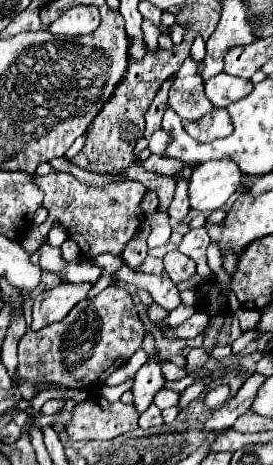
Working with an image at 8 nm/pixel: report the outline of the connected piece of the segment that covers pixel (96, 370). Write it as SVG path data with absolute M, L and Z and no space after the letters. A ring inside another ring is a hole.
M118 284L102 290L94 300L78 302L70 314L38 332L26 332L18 344L16 374L24 400L32 400L40 388L58 384L86 390L98 388L130 356L142 348L144 324L132 302L132 296Z

